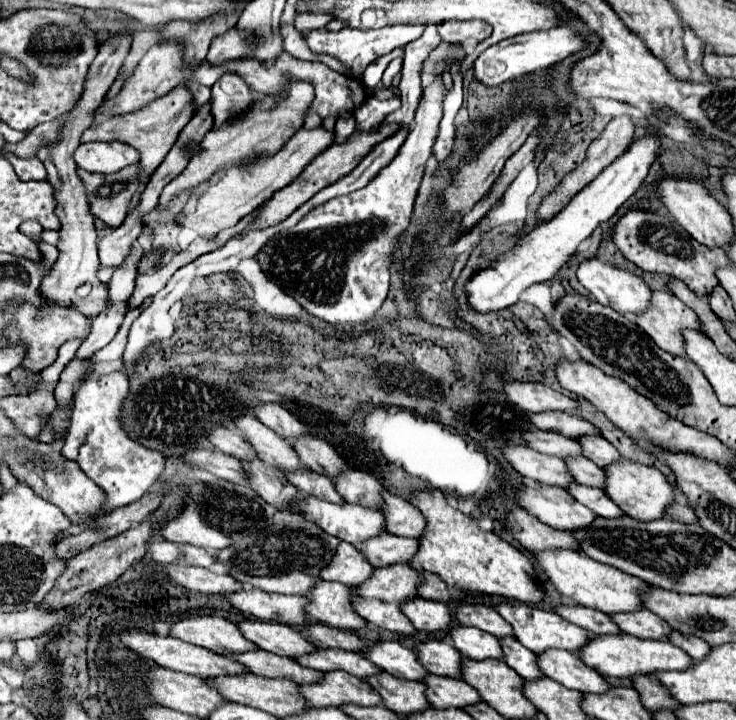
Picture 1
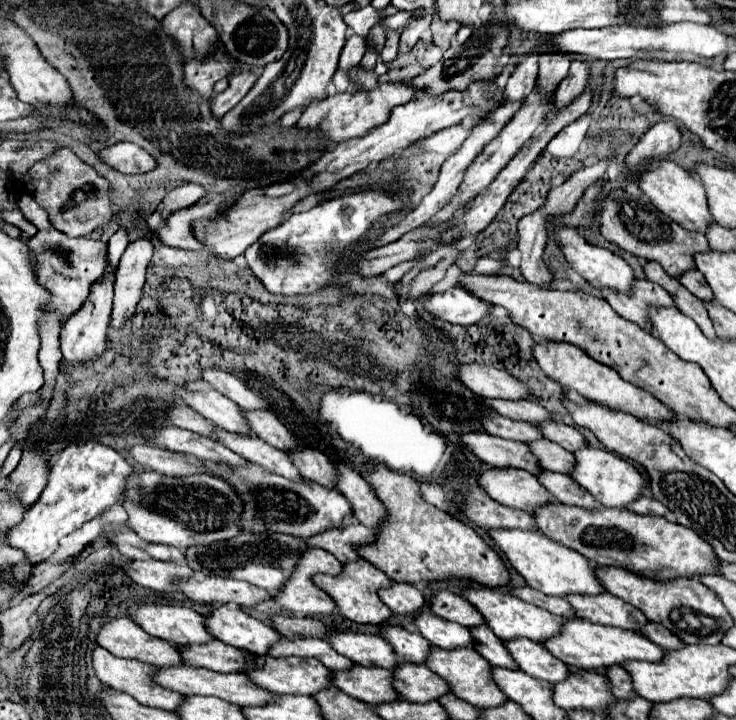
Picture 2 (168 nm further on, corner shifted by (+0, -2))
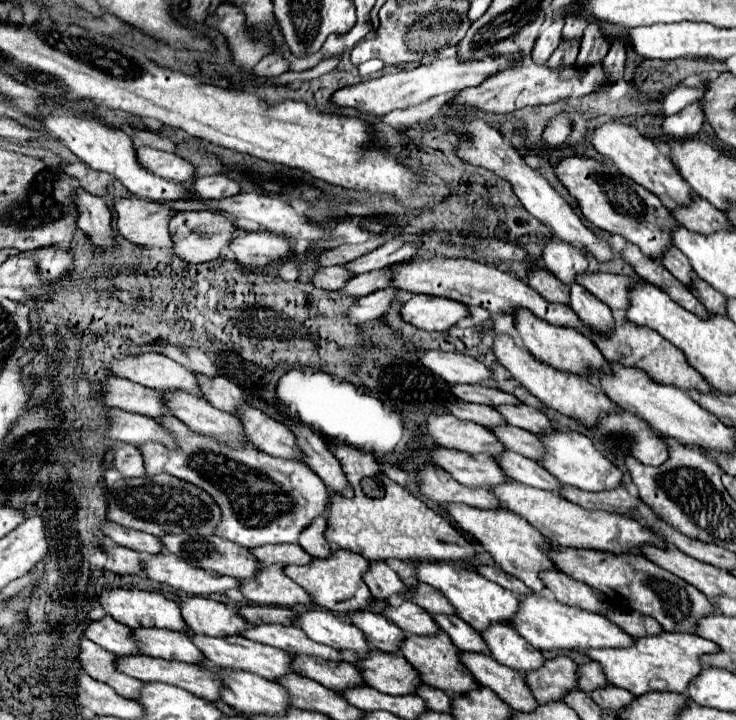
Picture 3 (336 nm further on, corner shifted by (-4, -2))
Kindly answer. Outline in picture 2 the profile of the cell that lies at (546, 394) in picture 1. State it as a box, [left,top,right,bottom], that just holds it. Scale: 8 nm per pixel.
[457,364,531,400]

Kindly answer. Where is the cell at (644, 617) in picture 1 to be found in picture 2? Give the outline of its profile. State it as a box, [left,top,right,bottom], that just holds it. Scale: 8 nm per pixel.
[567,592,647,630]

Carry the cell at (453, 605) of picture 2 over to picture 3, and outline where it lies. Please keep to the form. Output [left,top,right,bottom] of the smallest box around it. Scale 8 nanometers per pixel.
[413,584,457,614]

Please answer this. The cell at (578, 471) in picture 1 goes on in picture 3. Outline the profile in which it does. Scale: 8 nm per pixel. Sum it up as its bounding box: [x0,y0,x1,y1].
[491,426,547,462]

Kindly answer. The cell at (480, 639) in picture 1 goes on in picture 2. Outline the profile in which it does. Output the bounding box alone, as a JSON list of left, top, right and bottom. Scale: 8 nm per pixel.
[413,612,473,648]

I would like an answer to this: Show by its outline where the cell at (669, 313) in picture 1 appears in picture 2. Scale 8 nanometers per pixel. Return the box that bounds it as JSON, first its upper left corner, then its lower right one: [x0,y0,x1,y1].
[599,280,673,328]

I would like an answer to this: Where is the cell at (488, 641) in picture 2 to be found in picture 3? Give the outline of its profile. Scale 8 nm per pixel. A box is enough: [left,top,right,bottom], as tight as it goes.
[435,614,487,654]

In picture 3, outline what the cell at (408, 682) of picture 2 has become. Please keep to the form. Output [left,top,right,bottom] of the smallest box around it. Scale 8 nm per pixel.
[359,650,423,696]

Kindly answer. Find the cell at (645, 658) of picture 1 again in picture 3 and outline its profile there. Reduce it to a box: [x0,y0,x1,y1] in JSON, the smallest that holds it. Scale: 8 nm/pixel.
[513,594,635,652]

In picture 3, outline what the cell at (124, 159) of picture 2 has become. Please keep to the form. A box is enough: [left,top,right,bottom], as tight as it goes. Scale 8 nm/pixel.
[137,146,195,182]

